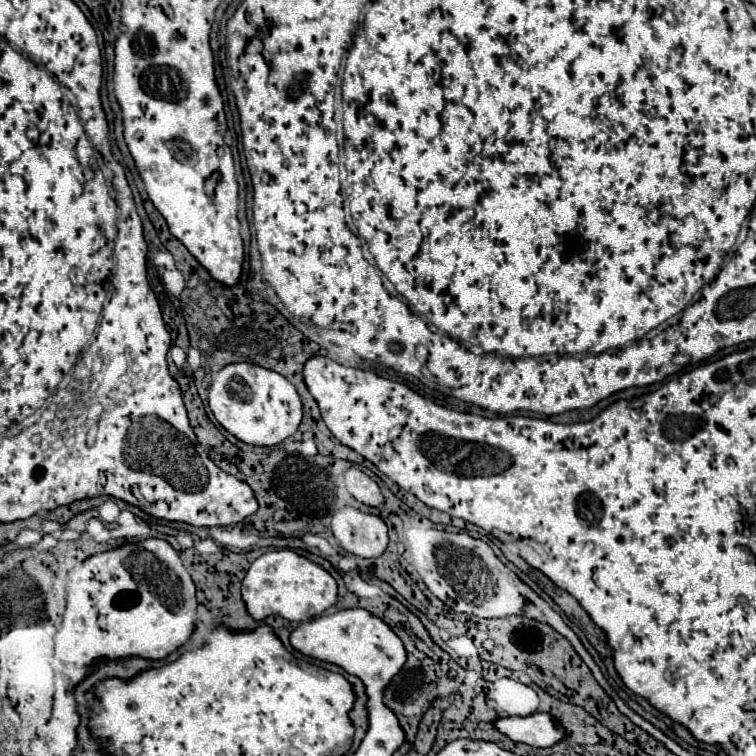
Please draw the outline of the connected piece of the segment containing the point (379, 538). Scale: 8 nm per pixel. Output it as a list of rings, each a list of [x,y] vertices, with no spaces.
[[[355,508],[333,514],[331,530],[341,548],[361,558],[377,558],[387,550],[387,526],[381,518]]]

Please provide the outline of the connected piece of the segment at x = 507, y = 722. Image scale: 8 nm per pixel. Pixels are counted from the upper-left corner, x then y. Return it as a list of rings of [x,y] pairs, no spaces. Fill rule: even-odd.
[[[535,712],[525,718],[517,718],[517,716],[499,718],[493,724],[501,734],[511,738],[513,742],[529,744],[535,748],[553,746],[565,736],[565,730],[549,714],[541,714],[541,712]]]

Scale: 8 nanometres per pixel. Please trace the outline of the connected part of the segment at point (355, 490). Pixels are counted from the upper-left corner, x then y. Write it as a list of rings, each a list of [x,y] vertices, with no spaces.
[[[349,468],[345,472],[345,488],[361,504],[367,504],[367,506],[373,506],[373,508],[383,506],[383,494],[381,494],[377,482],[371,480],[365,472],[361,472],[357,468]]]

